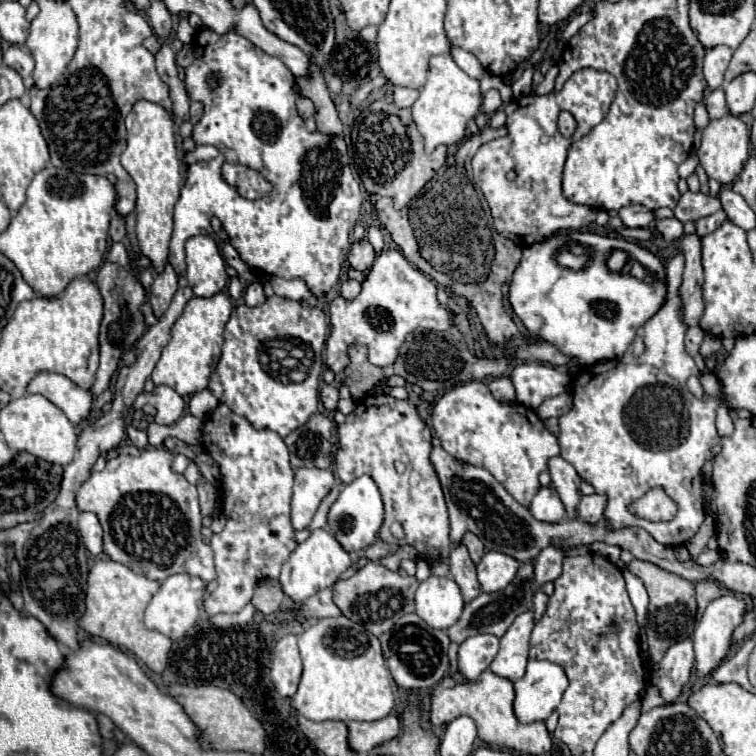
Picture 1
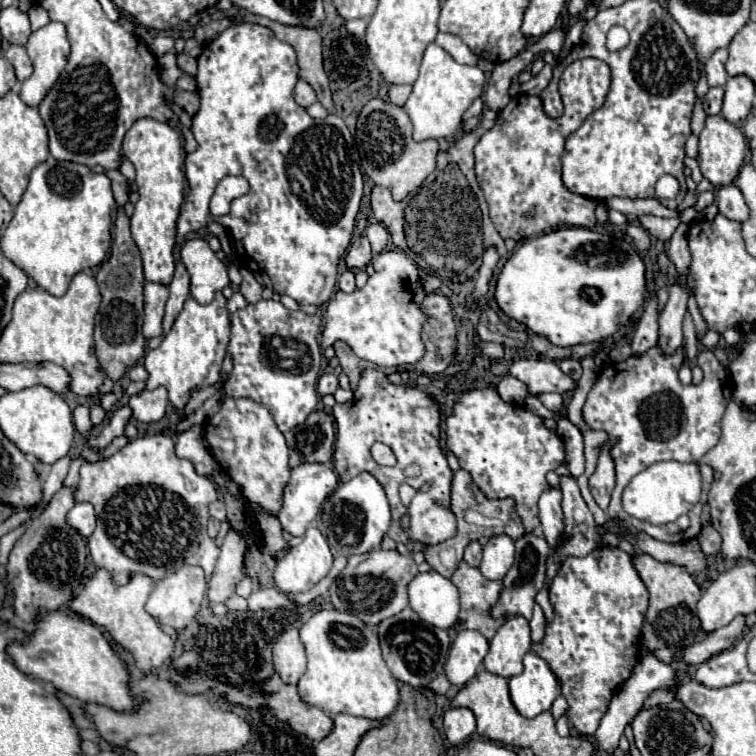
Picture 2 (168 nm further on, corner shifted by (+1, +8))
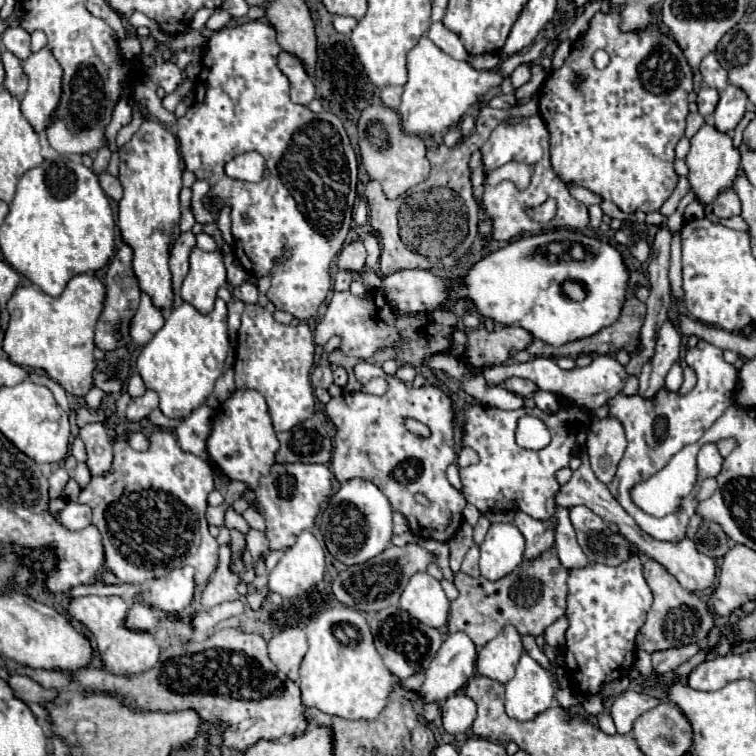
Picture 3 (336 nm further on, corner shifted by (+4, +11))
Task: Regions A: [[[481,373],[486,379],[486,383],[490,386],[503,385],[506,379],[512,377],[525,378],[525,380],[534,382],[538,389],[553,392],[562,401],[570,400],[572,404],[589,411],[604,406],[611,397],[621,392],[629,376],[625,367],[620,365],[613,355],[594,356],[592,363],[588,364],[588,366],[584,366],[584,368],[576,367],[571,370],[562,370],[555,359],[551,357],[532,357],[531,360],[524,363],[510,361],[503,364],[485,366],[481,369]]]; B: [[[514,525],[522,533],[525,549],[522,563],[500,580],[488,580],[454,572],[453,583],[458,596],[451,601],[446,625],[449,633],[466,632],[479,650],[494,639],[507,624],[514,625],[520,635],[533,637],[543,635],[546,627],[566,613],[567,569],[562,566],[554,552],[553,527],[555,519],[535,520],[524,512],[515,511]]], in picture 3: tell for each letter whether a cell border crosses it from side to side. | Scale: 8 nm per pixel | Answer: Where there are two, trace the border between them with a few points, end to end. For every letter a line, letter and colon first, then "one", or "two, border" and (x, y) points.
A: one
B: two, border (553, 550), (545, 551), (535, 559), (523, 560)

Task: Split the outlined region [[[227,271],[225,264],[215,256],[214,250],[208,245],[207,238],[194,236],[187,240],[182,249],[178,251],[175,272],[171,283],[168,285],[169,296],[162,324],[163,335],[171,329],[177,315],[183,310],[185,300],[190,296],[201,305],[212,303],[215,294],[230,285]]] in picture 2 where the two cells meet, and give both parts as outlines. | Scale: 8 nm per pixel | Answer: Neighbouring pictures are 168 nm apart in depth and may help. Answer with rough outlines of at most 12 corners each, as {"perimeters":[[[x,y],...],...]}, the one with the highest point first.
{"perimeters":[[[207,238],[178,251],[190,276],[190,296],[201,305],[230,285],[228,269]],[[180,259],[168,285],[162,324],[171,329],[190,297],[190,276]]]}

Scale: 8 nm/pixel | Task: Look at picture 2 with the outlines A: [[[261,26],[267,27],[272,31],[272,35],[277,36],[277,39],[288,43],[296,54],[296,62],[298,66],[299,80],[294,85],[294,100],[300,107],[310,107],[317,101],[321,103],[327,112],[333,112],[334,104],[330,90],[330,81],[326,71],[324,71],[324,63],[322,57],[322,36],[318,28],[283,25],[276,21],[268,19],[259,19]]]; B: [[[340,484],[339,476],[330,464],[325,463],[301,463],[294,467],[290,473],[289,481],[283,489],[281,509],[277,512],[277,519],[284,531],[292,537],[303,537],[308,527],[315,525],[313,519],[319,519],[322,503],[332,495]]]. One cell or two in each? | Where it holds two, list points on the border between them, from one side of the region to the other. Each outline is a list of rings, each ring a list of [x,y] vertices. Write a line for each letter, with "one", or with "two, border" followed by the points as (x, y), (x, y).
A: two, border (299, 78), (302, 78), (312, 88), (318, 100)
B: one

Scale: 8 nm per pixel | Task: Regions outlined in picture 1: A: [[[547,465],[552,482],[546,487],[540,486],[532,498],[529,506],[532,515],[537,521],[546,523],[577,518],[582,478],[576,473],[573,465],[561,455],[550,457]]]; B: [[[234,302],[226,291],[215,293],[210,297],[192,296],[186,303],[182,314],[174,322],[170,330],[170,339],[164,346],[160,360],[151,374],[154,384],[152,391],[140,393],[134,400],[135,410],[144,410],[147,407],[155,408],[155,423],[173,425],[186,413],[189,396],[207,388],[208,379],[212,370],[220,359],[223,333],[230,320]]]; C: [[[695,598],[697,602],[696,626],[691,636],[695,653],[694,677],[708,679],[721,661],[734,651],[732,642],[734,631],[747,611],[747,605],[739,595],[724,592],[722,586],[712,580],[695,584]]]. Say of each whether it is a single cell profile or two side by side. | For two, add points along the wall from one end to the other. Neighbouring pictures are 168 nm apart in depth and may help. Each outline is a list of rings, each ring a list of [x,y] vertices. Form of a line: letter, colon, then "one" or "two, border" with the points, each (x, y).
A: two, border (550, 484), (554, 487), (565, 508), (567, 518)
B: two, border (154, 386), (157, 384), (171, 386), (185, 399)
C: two, border (724, 593), (714, 598), (705, 607), (696, 623)

